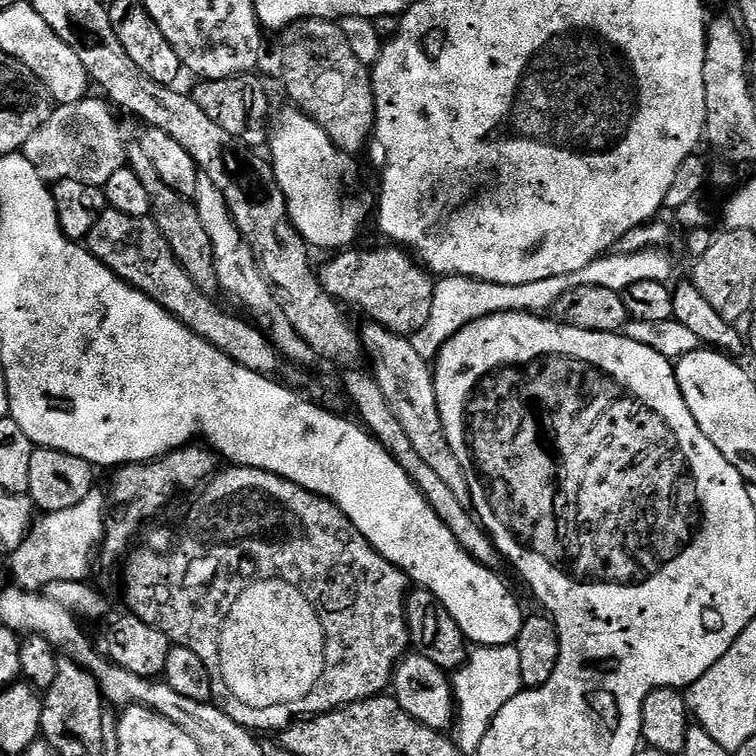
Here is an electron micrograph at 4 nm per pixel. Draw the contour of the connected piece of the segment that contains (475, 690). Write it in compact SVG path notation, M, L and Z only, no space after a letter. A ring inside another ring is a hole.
M515 646L507 648L477 647L469 655L467 663L455 673L454 695L457 705L472 704L462 728L455 729L454 740L461 749L475 750L479 748L486 730L492 725L492 720L510 702L510 698L517 696L521 690L520 667L518 666L518 650Z

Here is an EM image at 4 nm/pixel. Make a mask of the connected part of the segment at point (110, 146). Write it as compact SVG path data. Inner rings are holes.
M94 96L84 97L78 102L59 104L39 130L25 142L23 155L38 170L43 169L44 160L52 168L60 168L65 164L63 179L102 188L110 175L126 162L122 132L116 126L112 112L113 107L107 99L98 100ZM44 151L48 151L45 156L40 153Z

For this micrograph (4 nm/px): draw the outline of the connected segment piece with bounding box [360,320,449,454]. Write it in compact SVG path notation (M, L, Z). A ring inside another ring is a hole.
M373 320L366 324L360 330L363 351L373 361L372 374L412 446L424 448L424 452L430 450L430 454L446 452L449 443L442 442L445 434L438 414L435 377L429 361L418 354L409 337L396 334Z

